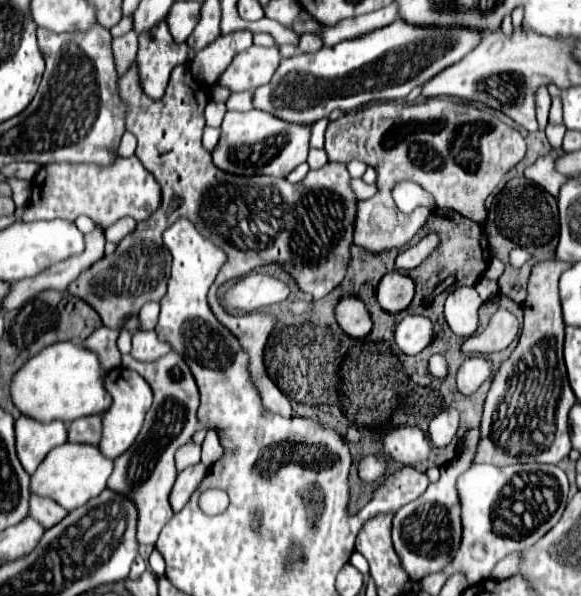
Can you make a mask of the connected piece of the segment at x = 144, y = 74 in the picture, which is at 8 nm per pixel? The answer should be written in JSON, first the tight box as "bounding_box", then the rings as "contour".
{"bounding_box":[138,21,190,99],"contour":[[[160,21],[152,29],[140,35],[138,41],[138,77],[140,87],[150,99],[160,99],[166,91],[170,71],[176,65],[182,65],[186,61],[186,55],[190,47],[186,43],[178,45],[166,27],[166,21]]]}

